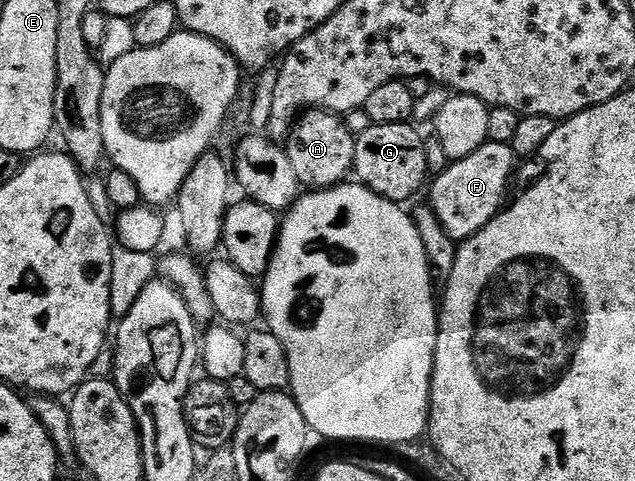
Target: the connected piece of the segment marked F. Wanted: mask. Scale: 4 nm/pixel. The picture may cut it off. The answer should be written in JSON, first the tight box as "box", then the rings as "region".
{"box":[429,140,516,238],"region":[[[488,140],[483,146],[476,148],[472,156],[453,159],[447,165],[446,171],[429,183],[429,209],[434,211],[451,238],[471,238],[476,232],[483,230],[497,216],[498,211],[503,209],[507,201],[506,181],[514,170],[514,162],[516,163],[516,155],[511,143]]]}

